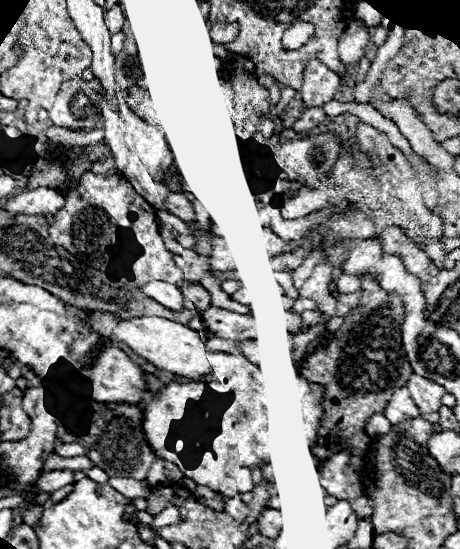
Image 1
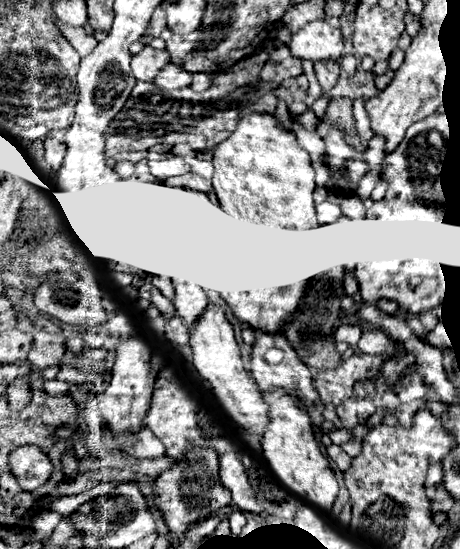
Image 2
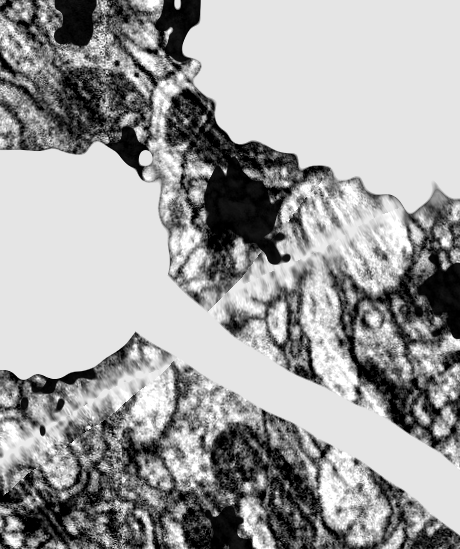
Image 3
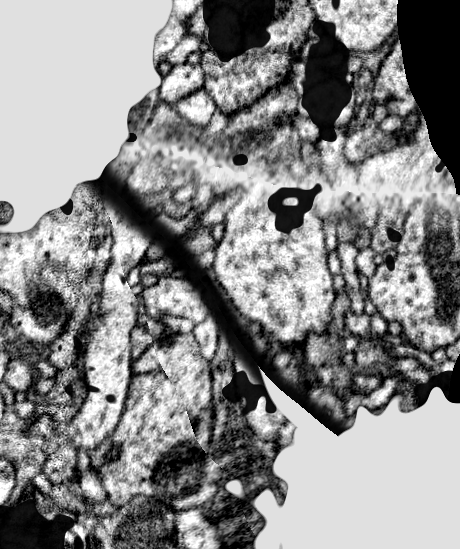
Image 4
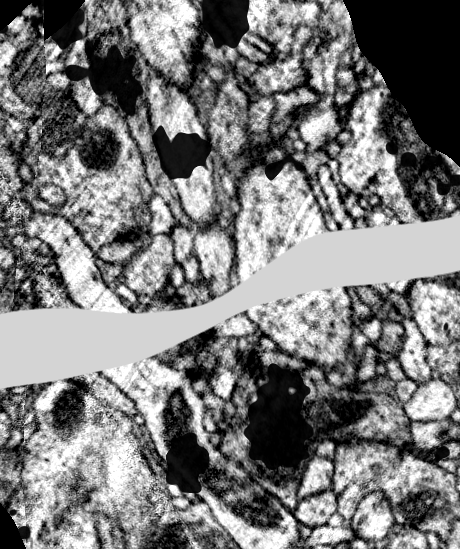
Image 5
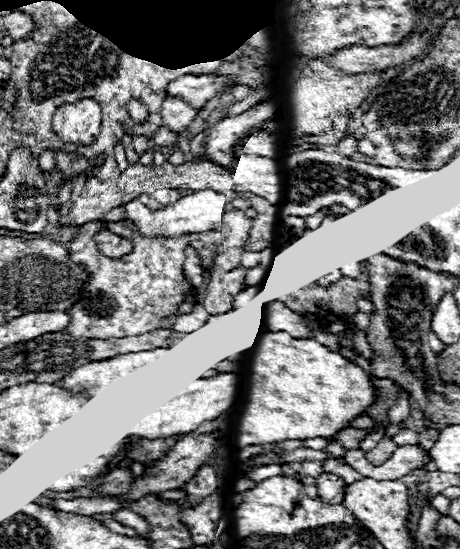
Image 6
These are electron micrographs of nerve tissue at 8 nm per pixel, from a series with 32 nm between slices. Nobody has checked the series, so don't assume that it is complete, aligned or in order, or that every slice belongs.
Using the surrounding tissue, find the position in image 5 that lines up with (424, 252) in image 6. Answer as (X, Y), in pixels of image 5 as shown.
(258, 499)

